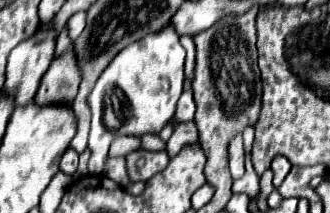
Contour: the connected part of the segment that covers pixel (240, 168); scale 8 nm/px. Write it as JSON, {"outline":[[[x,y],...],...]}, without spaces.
{"outline":[[[241,134],[233,136],[231,142],[229,142],[229,170],[231,170],[231,176],[233,178],[241,178],[245,174],[245,164],[243,164],[243,138]]]}

